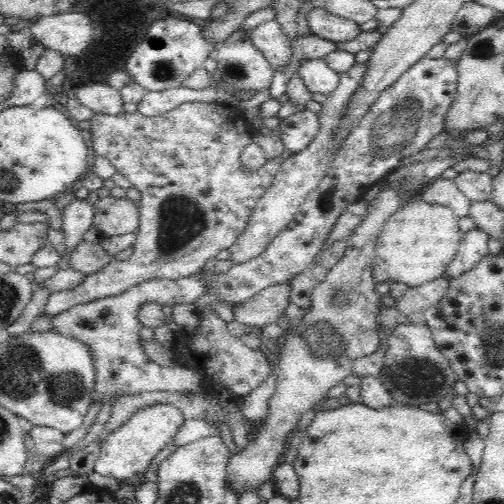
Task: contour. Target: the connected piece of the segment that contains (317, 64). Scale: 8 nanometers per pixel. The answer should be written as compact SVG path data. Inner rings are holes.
M314 59L302 62L297 70L305 87L313 94L332 96L338 86L340 73L332 70L325 59Z

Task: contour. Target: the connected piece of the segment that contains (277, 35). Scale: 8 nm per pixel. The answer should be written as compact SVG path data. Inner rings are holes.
M276 20L260 24L250 34L254 47L266 57L274 72L280 72L290 64L292 42Z

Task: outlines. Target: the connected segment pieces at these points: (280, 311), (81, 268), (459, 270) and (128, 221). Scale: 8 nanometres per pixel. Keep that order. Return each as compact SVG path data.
M275 284L257 292L250 300L233 308L234 321L263 328L284 315L290 301L291 285Z
M88 237L74 248L70 266L82 274L89 275L104 268L112 261L112 257L104 251L101 243L96 243L91 237Z
M472 228L461 236L460 246L447 266L445 277L455 279L468 269L474 268L484 256L489 254L489 236L480 228Z
M128 197L99 198L94 204L92 233L105 236L116 236L136 232L139 227L138 203Z

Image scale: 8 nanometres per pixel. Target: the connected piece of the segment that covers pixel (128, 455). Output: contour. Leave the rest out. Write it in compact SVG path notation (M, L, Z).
M168 403L140 408L102 442L94 471L119 482L132 480L136 474L144 473L152 460L174 439L185 419L179 408Z

